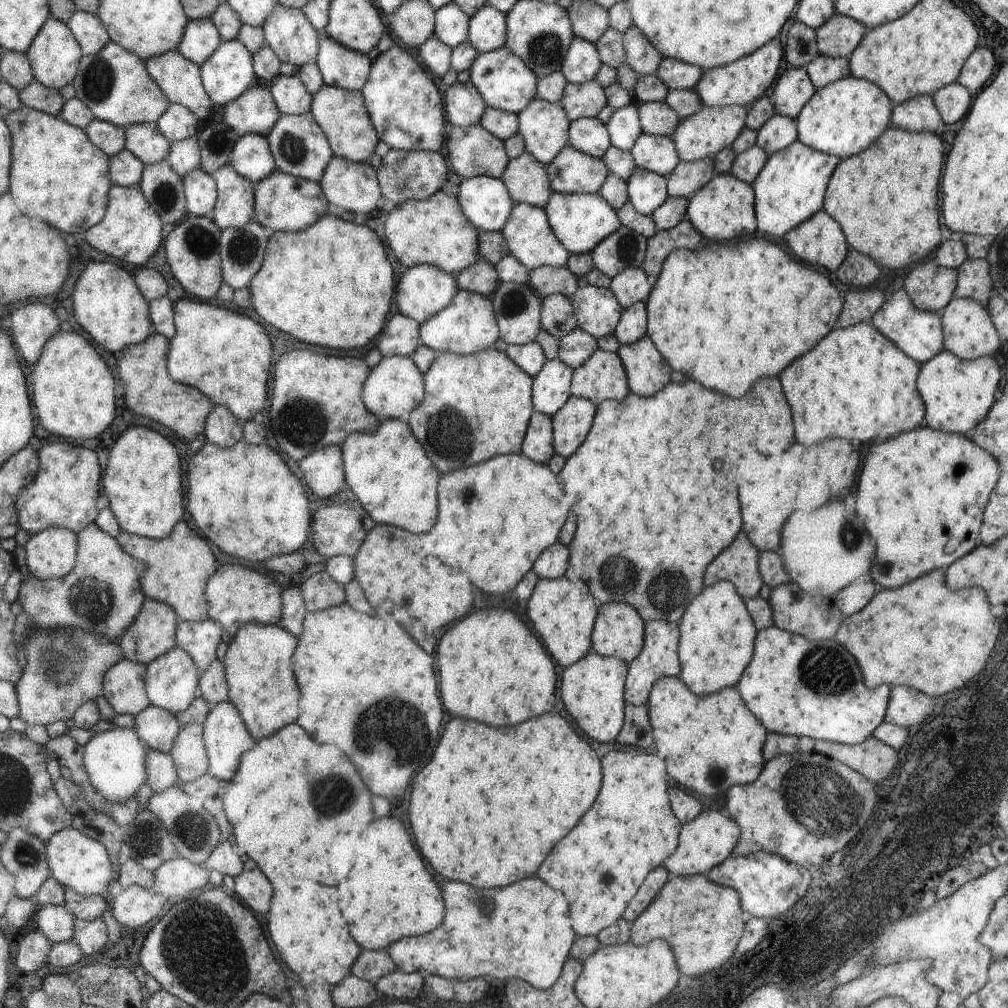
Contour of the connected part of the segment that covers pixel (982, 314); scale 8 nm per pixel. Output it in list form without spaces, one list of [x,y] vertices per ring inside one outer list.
[[[955,297],[943,308],[943,336],[946,349],[962,359],[975,359],[984,355],[999,353],[1003,340],[993,323],[992,315],[985,305],[974,299]]]

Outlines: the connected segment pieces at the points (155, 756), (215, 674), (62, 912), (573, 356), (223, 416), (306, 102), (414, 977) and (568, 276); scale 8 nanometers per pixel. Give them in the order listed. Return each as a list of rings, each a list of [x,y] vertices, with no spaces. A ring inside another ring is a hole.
[[[150,747],[145,758],[147,784],[154,792],[174,787],[177,778],[176,765],[169,753]]]
[[[214,659],[202,672],[199,688],[198,695],[204,697],[211,705],[228,700],[229,686],[222,659]]]
[[[46,905],[35,912],[34,926],[54,944],[73,940],[75,919],[64,905]]]
[[[576,327],[559,339],[558,358],[573,369],[583,365],[598,350],[597,338],[592,333]]]
[[[215,405],[212,407],[203,433],[207,442],[220,447],[231,447],[243,440],[242,422],[226,406]]]
[[[278,74],[271,80],[269,88],[282,114],[301,115],[311,109],[313,95],[306,90],[297,75]]]
[[[400,970],[381,976],[375,983],[375,989],[382,992],[387,999],[414,1000],[422,990],[422,976],[420,974],[404,974]]]
[[[542,265],[530,270],[528,282],[540,296],[545,297],[560,293],[570,298],[578,288],[577,276],[567,266]]]

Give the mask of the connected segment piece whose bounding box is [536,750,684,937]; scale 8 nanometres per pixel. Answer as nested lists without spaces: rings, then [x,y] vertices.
[[[614,750],[604,756],[604,792],[600,792],[600,800],[596,800],[596,808],[552,848],[552,854],[548,854],[548,860],[540,866],[540,880],[548,880],[552,888],[564,892],[568,900],[572,900],[572,924],[576,924],[576,930],[580,930],[580,936],[598,934],[602,929],[614,924],[626,910],[628,902],[648,872],[652,872],[656,866],[666,866],[672,852],[680,848],[680,842],[684,842],[684,822],[674,818],[666,788],[668,788],[668,774],[661,756],[646,754],[642,750]]]

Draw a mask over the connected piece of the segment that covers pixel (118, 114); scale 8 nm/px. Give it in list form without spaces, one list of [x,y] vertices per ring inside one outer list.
[[[111,40],[101,51],[82,56],[79,70],[71,84],[74,86],[75,97],[93,112],[96,119],[110,121],[120,127],[155,123],[170,106],[167,96],[150,78],[146,62],[136,53]]]

